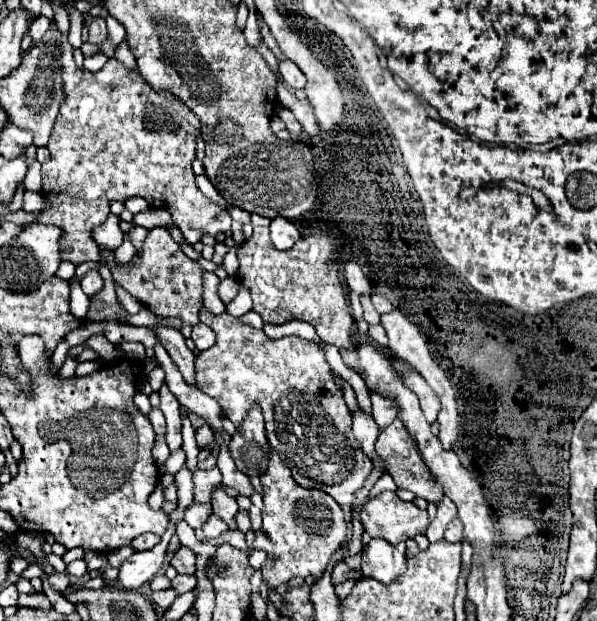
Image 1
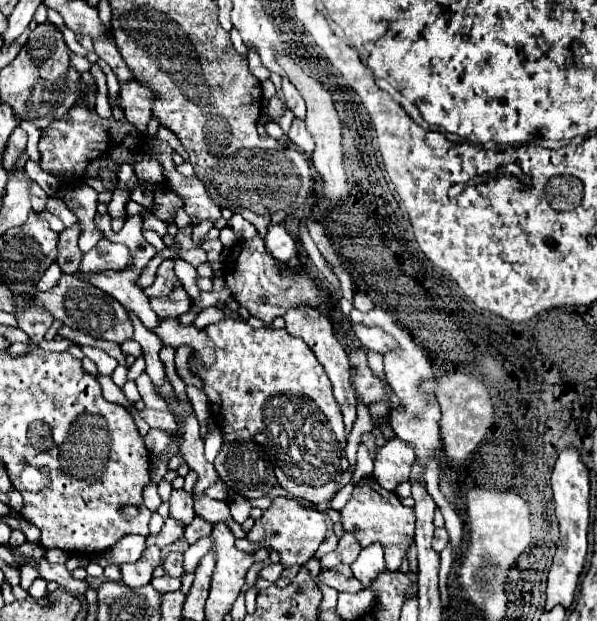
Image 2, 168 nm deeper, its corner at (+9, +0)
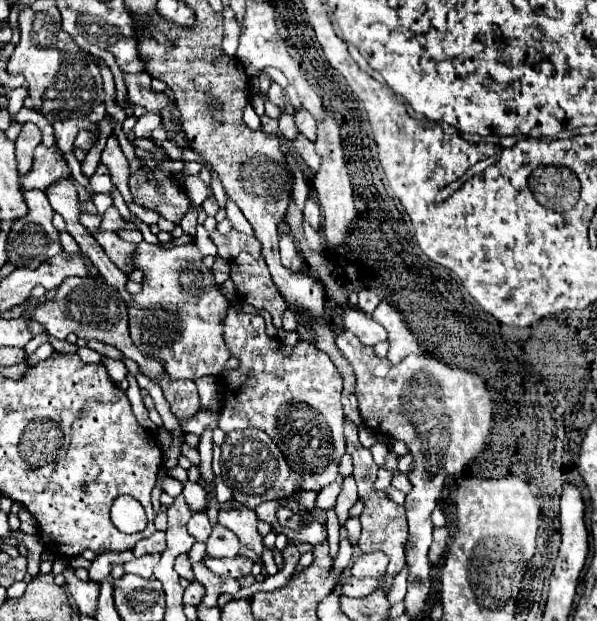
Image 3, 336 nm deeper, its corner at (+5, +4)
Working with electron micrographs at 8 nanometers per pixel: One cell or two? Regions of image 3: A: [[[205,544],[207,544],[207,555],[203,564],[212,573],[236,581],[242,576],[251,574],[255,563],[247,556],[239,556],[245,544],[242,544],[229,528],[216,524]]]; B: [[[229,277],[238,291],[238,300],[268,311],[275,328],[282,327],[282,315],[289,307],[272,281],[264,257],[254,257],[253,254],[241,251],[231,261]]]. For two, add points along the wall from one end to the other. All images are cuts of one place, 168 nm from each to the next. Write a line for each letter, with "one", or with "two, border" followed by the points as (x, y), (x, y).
A: two, border (207, 556), (223, 557), (238, 556)
B: one

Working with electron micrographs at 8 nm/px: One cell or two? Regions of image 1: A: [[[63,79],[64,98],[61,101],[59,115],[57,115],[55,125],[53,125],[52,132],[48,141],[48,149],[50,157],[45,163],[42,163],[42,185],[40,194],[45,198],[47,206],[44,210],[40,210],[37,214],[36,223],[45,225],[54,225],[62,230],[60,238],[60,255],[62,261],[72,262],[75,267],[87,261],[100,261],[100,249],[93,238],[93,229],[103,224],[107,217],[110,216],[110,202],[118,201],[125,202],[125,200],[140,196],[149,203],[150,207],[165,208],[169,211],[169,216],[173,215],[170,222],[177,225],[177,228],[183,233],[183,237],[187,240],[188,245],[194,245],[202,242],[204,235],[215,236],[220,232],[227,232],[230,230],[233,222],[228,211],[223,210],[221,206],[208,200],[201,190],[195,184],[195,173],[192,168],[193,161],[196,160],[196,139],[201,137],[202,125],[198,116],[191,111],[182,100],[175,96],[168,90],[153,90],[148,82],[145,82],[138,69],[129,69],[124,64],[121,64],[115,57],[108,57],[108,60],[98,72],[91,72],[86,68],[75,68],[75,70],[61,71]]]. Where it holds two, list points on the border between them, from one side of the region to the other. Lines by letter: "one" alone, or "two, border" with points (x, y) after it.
A: one

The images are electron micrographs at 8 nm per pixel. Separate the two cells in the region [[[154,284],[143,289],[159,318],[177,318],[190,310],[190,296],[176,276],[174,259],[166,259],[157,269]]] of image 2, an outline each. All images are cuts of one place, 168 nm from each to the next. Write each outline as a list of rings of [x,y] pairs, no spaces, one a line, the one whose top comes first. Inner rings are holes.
[[[166,259],[157,269],[154,284],[143,289],[148,299],[164,298],[175,288],[183,287],[180,278],[176,276],[174,259]]]
[[[177,287],[164,298],[149,299],[150,306],[159,318],[177,318],[190,310],[190,296],[184,290],[184,287]]]

